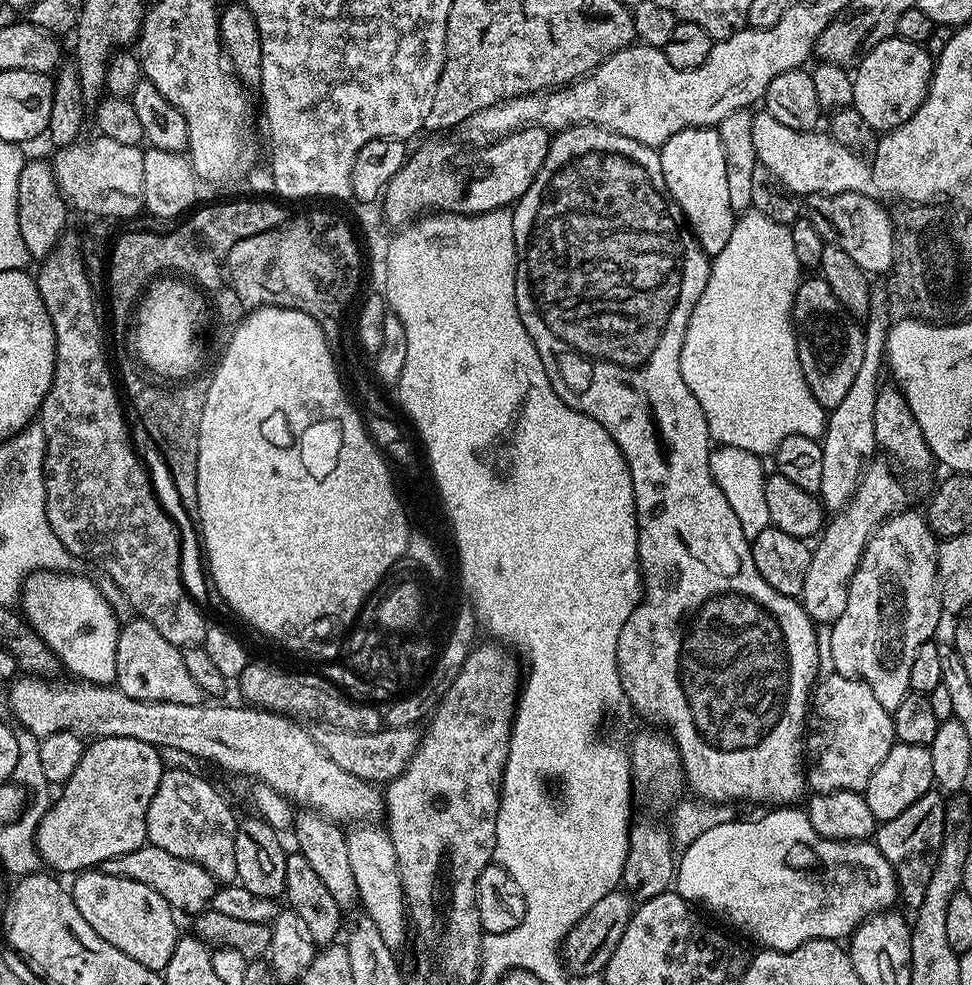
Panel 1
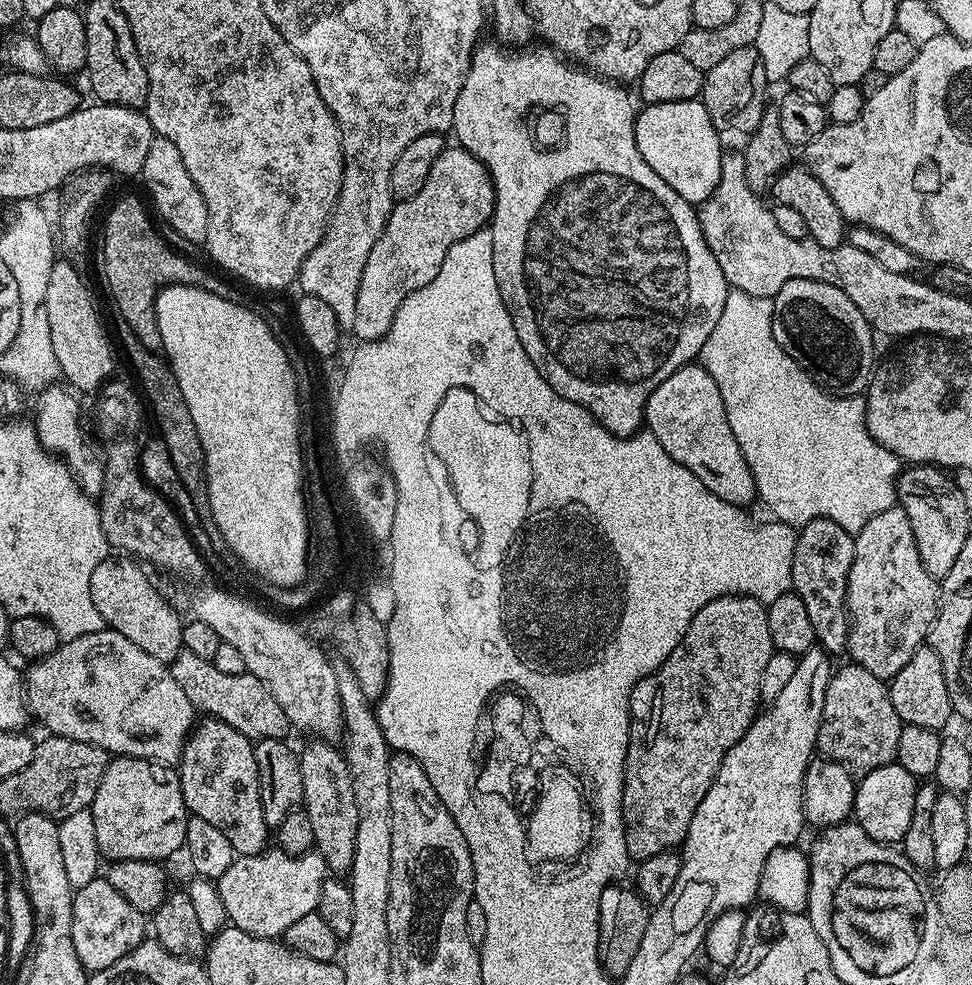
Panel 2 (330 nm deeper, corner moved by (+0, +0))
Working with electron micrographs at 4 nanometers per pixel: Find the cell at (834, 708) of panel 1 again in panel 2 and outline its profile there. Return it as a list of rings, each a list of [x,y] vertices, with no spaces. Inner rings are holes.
[[[848,662],[845,668],[837,667],[833,671],[826,686],[825,705],[822,706],[821,726],[817,734],[816,747],[821,757],[837,760],[853,777],[865,776],[870,774],[870,770],[878,770],[878,766],[886,766],[895,761],[901,727],[902,721],[894,710],[894,702],[890,702],[885,681],[855,662]]]

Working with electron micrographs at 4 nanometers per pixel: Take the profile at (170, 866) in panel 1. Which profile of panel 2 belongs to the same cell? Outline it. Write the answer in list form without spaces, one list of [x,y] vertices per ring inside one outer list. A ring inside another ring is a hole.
[[[275,846],[260,852],[257,856],[237,856],[230,870],[215,881],[216,889],[222,894],[222,905],[231,927],[242,930],[246,934],[254,934],[258,938],[274,940],[283,934],[298,918],[306,918],[306,914],[317,911],[320,906],[320,895],[326,877],[329,875],[328,863],[313,850],[301,856],[291,856]]]

